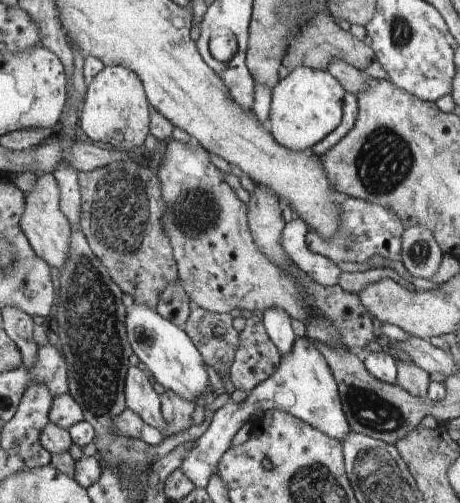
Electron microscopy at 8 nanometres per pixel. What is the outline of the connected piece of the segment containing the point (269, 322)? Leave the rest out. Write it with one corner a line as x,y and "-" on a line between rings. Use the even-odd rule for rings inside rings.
268,308
262,320
265,332
277,346
281,357
291,352
295,342
296,335
291,327
291,320
291,316
283,308

